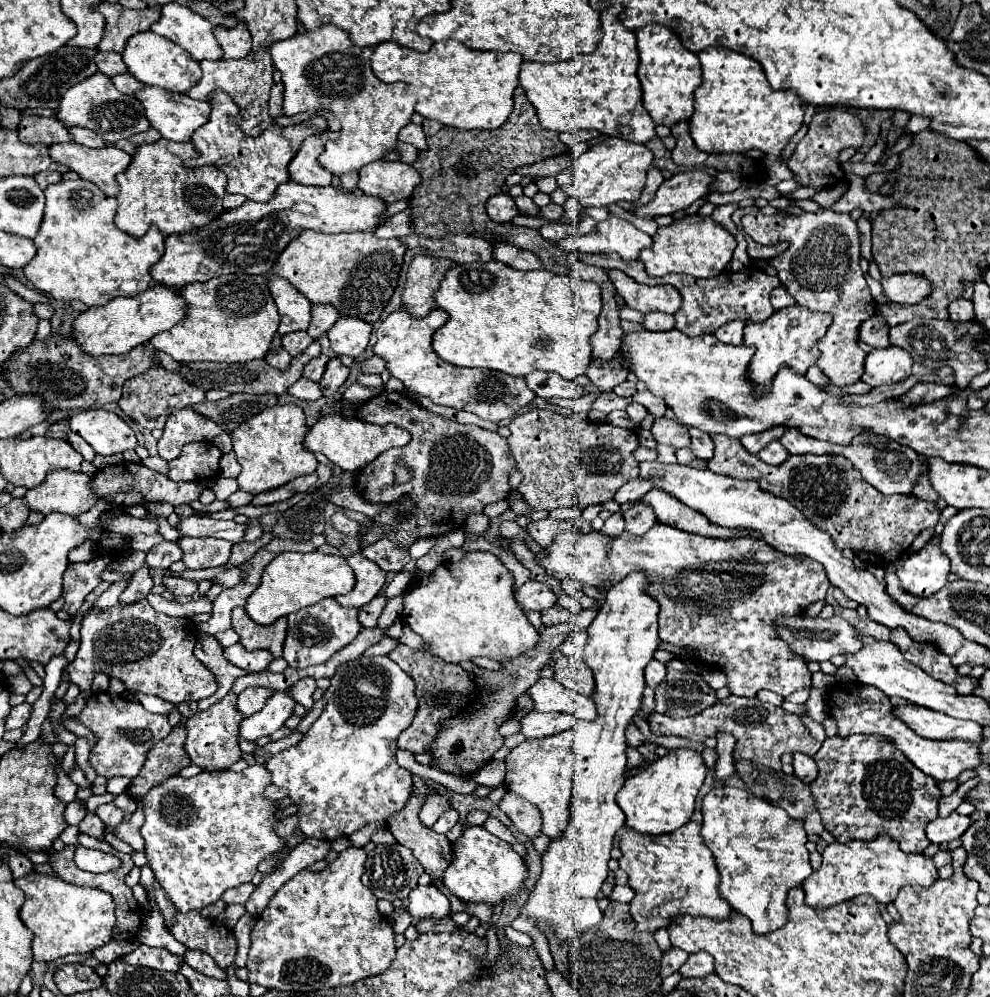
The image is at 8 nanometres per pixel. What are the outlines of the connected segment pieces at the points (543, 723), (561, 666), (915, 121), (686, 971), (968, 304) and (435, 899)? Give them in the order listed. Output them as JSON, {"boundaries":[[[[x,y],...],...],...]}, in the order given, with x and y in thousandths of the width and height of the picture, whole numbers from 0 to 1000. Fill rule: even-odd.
{"boundaries":[[[[535,713],[531,719],[527,719],[525,735],[531,741],[537,739],[556,739],[566,733],[576,731],[582,725],[578,717],[572,715],[545,715],[545,713]]],[[[568,659],[560,665],[560,675],[564,685],[568,685],[572,691],[580,691],[588,697],[598,699],[600,695],[600,675],[596,675],[596,669],[584,661],[584,659]]],[[[921,115],[921,117],[919,117],[919,123],[917,123],[917,127],[915,127],[915,131],[917,131],[917,133],[927,133],[927,131],[933,131],[933,129],[937,129],[937,123],[939,123],[939,119],[937,119],[937,117]]],[[[701,956],[689,968],[687,978],[691,982],[701,982],[701,980],[713,980],[719,974],[721,974],[721,960],[717,960],[715,956]]],[[[966,300],[958,308],[962,322],[982,322],[984,320],[984,304],[978,300]]],[[[422,888],[420,892],[414,894],[412,898],[414,908],[412,908],[412,916],[418,922],[430,922],[436,920],[440,924],[448,922],[455,918],[455,904],[448,896],[444,896],[444,892],[440,892],[438,888]]]]}

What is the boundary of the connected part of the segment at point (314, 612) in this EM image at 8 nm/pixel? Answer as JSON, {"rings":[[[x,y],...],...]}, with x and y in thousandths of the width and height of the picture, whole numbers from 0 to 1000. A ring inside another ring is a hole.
{"rings":[[[335,599],[325,601],[315,609],[307,609],[291,617],[291,635],[289,635],[285,659],[291,663],[293,669],[299,669],[299,671],[329,665],[339,653],[356,645],[364,631],[366,627],[362,623],[362,611],[343,609]]]}

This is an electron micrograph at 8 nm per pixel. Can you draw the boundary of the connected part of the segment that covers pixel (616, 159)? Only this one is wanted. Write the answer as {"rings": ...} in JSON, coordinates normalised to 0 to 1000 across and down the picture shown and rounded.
{"rings":[[[612,137],[608,143],[596,147],[590,155],[580,160],[578,184],[568,190],[574,198],[582,198],[590,208],[606,208],[626,202],[640,204],[648,194],[653,174],[659,161],[661,155],[653,145],[638,143],[626,137]]]}

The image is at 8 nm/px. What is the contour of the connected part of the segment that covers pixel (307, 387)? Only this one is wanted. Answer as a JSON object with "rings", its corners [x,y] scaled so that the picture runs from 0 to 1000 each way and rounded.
{"rings":[[[303,378],[293,390],[291,390],[291,396],[299,398],[299,400],[305,400],[305,402],[321,402],[325,398],[325,392],[323,392],[323,386],[309,380],[309,378]]]}

